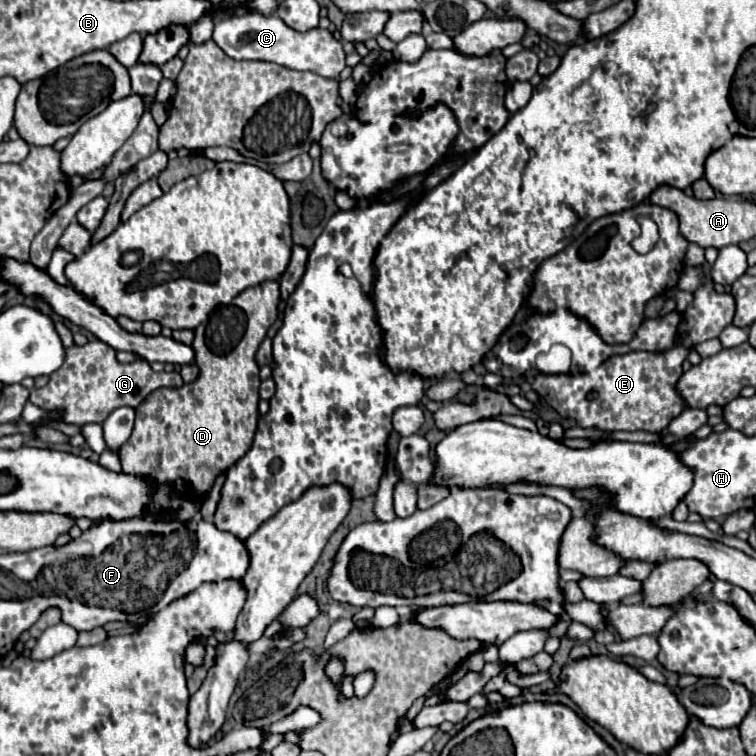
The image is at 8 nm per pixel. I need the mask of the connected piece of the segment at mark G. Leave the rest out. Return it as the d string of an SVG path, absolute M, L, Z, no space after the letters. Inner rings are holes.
M93 339L87 345L67 347L65 363L51 375L51 381L41 389L31 389L31 403L45 411L63 411L63 421L73 425L103 423L117 407L137 407L151 391L161 387L181 387L183 379L179 373L155 373L147 361L139 359L133 363L119 363L115 349L107 343Z

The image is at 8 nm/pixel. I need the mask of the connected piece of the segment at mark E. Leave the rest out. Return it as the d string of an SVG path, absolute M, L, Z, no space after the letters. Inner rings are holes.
M677 345L665 353L633 351L603 361L593 373L581 375L543 375L533 381L533 391L551 405L561 417L571 417L579 427L597 427L603 431L649 431L661 433L687 409L677 383L683 375L683 361L689 349Z

